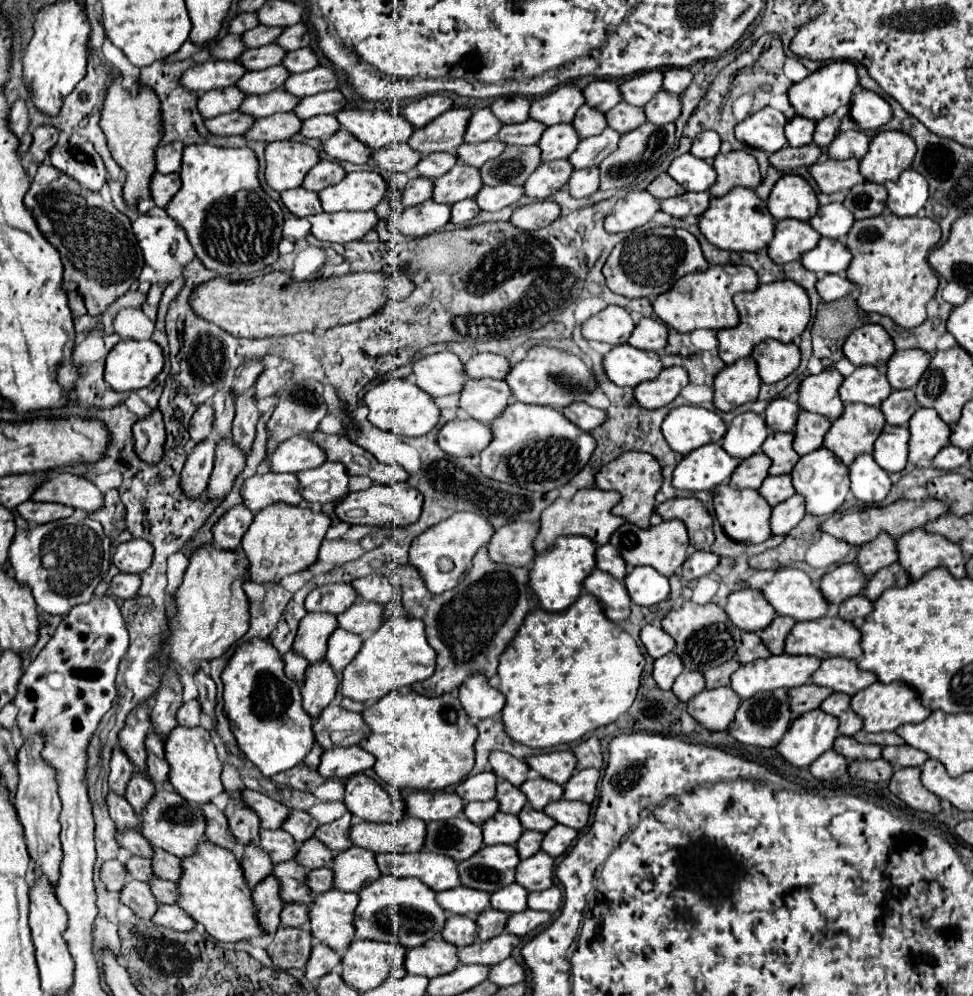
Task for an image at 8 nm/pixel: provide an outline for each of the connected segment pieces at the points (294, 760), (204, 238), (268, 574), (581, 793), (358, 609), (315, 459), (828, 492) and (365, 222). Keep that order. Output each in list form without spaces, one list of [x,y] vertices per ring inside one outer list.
[[[253,638],[249,642],[243,642],[235,654],[231,656],[227,668],[221,674],[221,680],[225,684],[223,700],[225,700],[225,714],[231,724],[231,732],[237,738],[239,748],[243,754],[265,774],[265,776],[275,776],[285,770],[295,768],[305,760],[305,756],[311,752],[315,738],[313,738],[313,718],[303,710],[301,706],[301,690],[295,680],[289,680],[283,672],[283,660],[281,654],[269,644],[269,640],[259,640]]]
[[[191,144],[183,150],[181,164],[181,190],[167,204],[167,214],[181,224],[187,238],[197,254],[197,258],[221,276],[241,274],[249,276],[253,272],[265,270],[277,260],[277,244],[283,230],[281,206],[261,188],[259,182],[259,160],[251,148],[219,148],[213,144]]]
[[[273,504],[265,508],[265,512],[257,512],[253,524],[245,532],[241,546],[249,560],[249,580],[263,582],[281,582],[283,576],[301,572],[317,562],[317,552],[321,540],[325,538],[331,526],[331,518],[323,512],[313,512],[309,508]]]
[[[585,768],[585,770],[575,772],[571,776],[571,780],[565,784],[565,798],[583,800],[583,802],[591,804],[595,800],[597,780],[599,780],[599,770],[595,770],[595,768]]]
[[[357,600],[351,608],[341,612],[341,616],[337,616],[337,620],[339,620],[341,628],[367,636],[367,634],[373,634],[381,626],[383,612],[385,612],[383,604]]]
[[[293,436],[293,438],[277,444],[277,448],[271,454],[267,454],[265,460],[267,460],[271,472],[297,474],[301,470],[321,466],[325,462],[325,454],[309,438]]]
[[[819,448],[807,456],[801,456],[801,460],[795,464],[795,468],[791,472],[791,478],[793,478],[795,492],[805,498],[807,514],[825,516],[825,514],[833,514],[841,508],[841,504],[845,502],[845,498],[849,494],[847,472],[849,472],[849,468],[845,464],[841,464],[841,460],[837,460],[837,456],[833,452],[829,452],[827,448]]]
[[[375,210],[369,212],[335,212],[335,214],[317,214],[307,216],[311,222],[311,234],[317,240],[325,242],[353,242],[361,240],[369,230],[373,230],[379,222]]]

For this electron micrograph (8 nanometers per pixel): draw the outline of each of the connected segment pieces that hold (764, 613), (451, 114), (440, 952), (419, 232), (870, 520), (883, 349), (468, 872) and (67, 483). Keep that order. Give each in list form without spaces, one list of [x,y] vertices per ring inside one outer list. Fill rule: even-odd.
[[[743,588],[733,592],[725,604],[727,616],[745,632],[759,632],[773,622],[777,612],[773,612],[771,604],[765,602],[761,590]]]
[[[451,108],[425,128],[417,128],[409,138],[409,146],[417,152],[455,152],[463,144],[467,124],[473,116],[473,108]]]
[[[443,938],[429,940],[417,948],[407,950],[405,954],[407,974],[419,974],[427,978],[449,974],[457,968],[457,964],[457,946],[445,942]]]
[[[427,200],[423,204],[407,208],[399,222],[397,222],[397,232],[405,236],[427,236],[443,228],[451,220],[451,206],[437,204],[435,200]]]
[[[927,498],[921,506],[921,500],[897,500],[889,506],[869,506],[865,510],[859,510],[859,512],[847,512],[847,514],[841,514],[837,518],[829,518],[821,524],[821,532],[827,532],[839,540],[845,540],[849,544],[867,544],[869,540],[875,540],[879,532],[889,532],[893,538],[899,538],[901,534],[913,530],[913,528],[921,528],[925,526],[927,522],[931,520],[937,520],[939,516],[947,514],[949,512],[949,506],[943,504],[941,500],[935,500],[935,498]]]
[[[879,324],[857,328],[843,344],[843,354],[853,366],[881,366],[893,352],[893,340]]]
[[[505,844],[485,846],[469,860],[459,862],[459,878],[463,886],[485,892],[497,892],[515,882],[517,864],[519,856],[515,846],[505,846]],[[473,884],[485,884],[485,886],[473,886]]]
[[[47,472],[43,484],[37,486],[31,500],[57,502],[85,512],[95,512],[103,504],[103,494],[83,476],[69,472]]]

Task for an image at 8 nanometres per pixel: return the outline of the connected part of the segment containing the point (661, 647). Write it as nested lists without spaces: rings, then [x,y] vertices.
[[[645,624],[641,628],[641,642],[645,650],[651,654],[651,658],[661,658],[675,648],[675,640],[669,634],[665,634],[661,626],[653,624]]]

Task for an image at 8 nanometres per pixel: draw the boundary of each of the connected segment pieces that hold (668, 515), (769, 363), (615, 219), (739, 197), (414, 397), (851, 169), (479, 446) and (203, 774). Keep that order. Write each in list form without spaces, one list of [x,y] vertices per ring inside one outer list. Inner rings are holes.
[[[671,498],[659,504],[655,512],[663,520],[671,520],[671,518],[681,520],[689,532],[689,540],[695,550],[703,550],[713,544],[715,540],[713,518],[697,498]],[[697,538],[703,538],[703,540],[697,540]]]
[[[763,340],[757,344],[757,348],[753,348],[753,358],[757,362],[761,382],[775,384],[799,366],[801,354],[795,344]]]
[[[647,190],[629,192],[625,198],[617,200],[613,212],[605,218],[607,232],[629,232],[651,220],[651,216],[659,210],[659,200],[653,198]]]
[[[733,188],[723,198],[713,198],[709,202],[709,208],[699,218],[699,230],[707,238],[709,244],[721,248],[721,250],[733,250],[733,252],[755,252],[769,244],[773,238],[775,226],[773,216],[767,210],[767,204],[757,198],[757,194],[749,188]]]
[[[391,378],[391,380],[377,384],[373,390],[369,390],[365,394],[363,402],[369,408],[369,422],[373,426],[377,426],[379,430],[393,432],[399,438],[423,436],[439,420],[439,408],[435,406],[433,398],[429,394],[421,392],[421,388],[417,388],[415,384],[411,384],[403,378]]]
[[[849,158],[849,160],[825,160],[825,162],[817,162],[809,168],[809,174],[813,176],[813,180],[817,182],[817,186],[821,188],[823,194],[833,194],[833,192],[847,192],[851,190],[855,184],[865,182],[865,178],[859,172],[859,160],[857,158]]]
[[[449,420],[437,434],[439,448],[449,456],[477,456],[489,442],[491,430],[477,420]]]
[[[183,726],[175,728],[165,742],[165,758],[171,766],[169,782],[175,786],[177,794],[181,794],[187,802],[207,804],[211,802],[211,798],[215,798],[217,794],[225,790],[221,782],[223,762],[219,760],[215,744],[211,742],[209,730],[203,730],[199,726],[197,728],[183,728]]]

